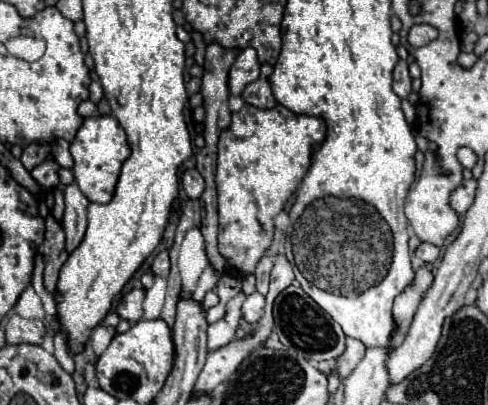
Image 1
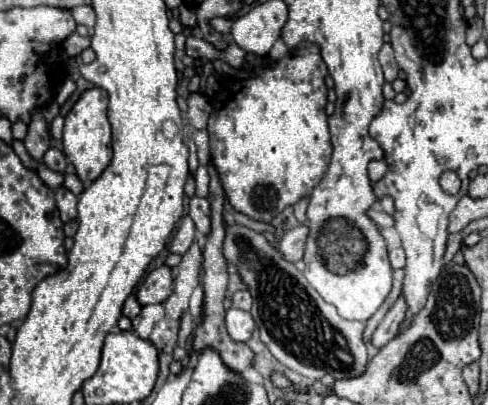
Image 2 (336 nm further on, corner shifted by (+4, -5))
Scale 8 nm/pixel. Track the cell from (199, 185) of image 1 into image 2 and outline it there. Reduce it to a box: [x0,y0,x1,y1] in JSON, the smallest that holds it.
[189,196,211,234]

